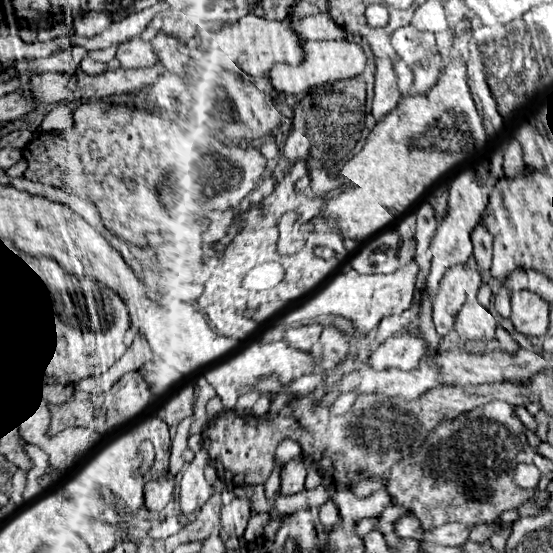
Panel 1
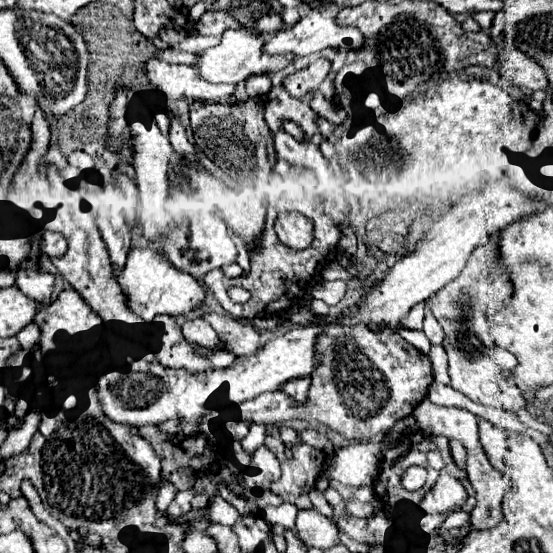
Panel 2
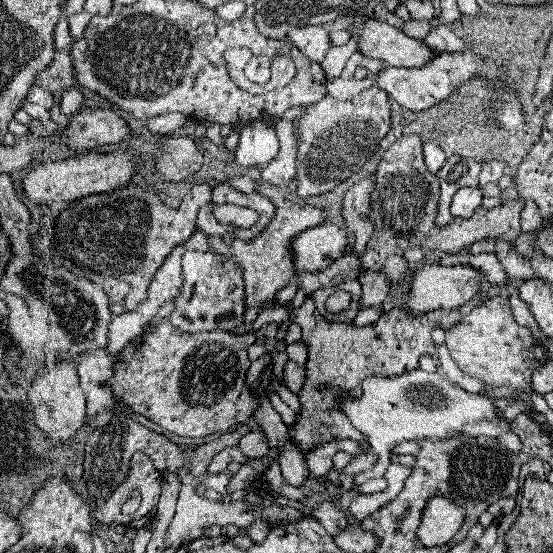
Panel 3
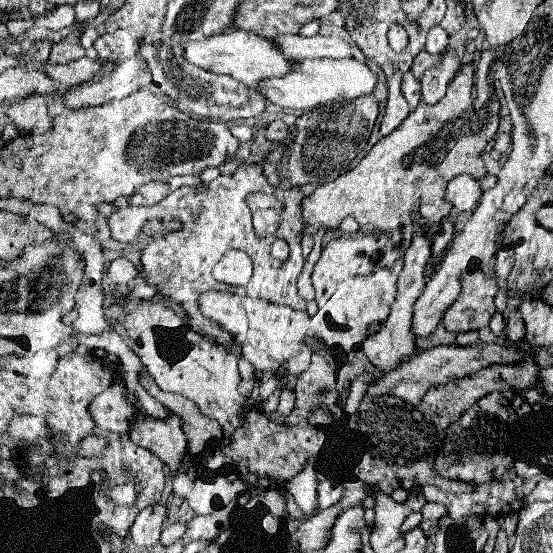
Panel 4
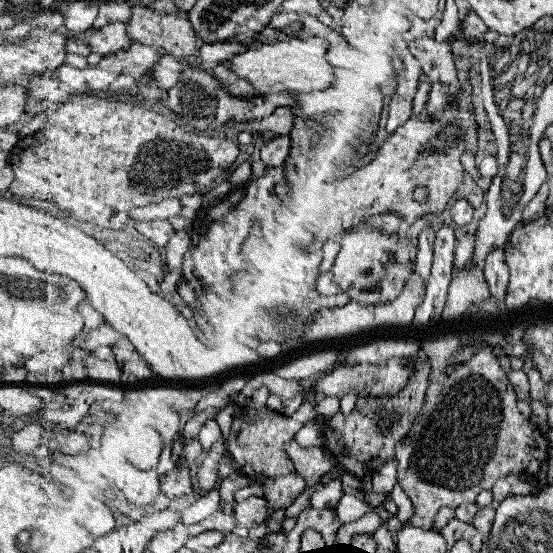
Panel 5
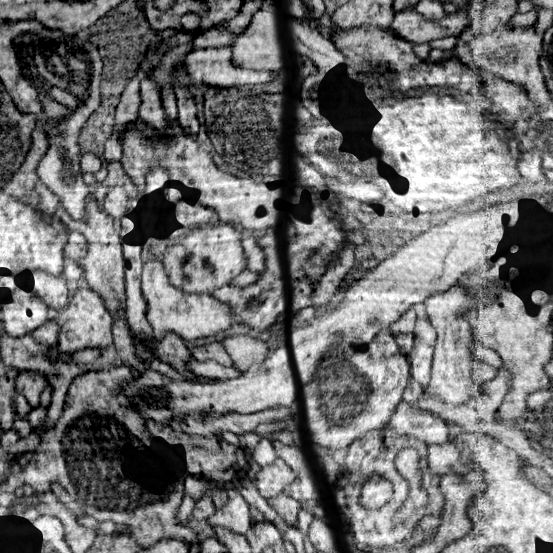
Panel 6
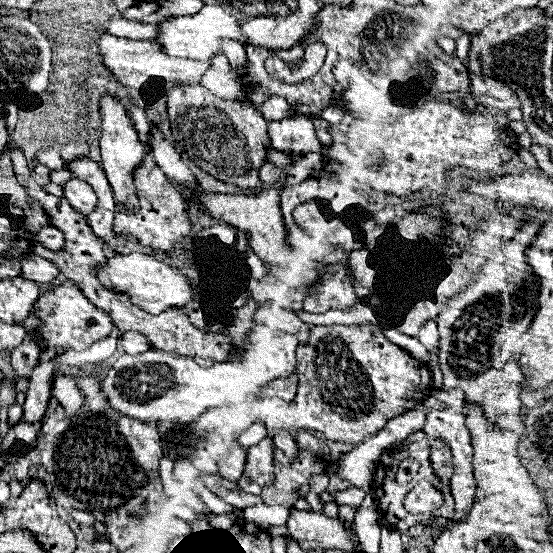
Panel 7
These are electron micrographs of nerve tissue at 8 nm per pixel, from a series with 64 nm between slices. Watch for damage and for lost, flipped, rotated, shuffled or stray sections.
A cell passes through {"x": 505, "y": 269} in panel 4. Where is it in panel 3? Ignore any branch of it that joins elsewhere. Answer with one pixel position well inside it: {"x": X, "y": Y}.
{"x": 489, "y": 246}

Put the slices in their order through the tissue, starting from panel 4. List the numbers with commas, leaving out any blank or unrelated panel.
4, 1, 5, 6, 2, 7, 3

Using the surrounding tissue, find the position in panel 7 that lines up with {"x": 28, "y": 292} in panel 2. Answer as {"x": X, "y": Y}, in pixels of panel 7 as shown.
{"x": 31, "y": 285}

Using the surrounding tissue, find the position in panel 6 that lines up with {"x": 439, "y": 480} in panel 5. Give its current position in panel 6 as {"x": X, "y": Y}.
{"x": 137, "y": 498}

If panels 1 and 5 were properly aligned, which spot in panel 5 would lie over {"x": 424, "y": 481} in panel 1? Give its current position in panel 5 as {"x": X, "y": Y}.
{"x": 422, "y": 469}

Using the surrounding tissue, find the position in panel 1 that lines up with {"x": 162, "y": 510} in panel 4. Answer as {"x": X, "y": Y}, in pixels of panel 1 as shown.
{"x": 166, "y": 478}

